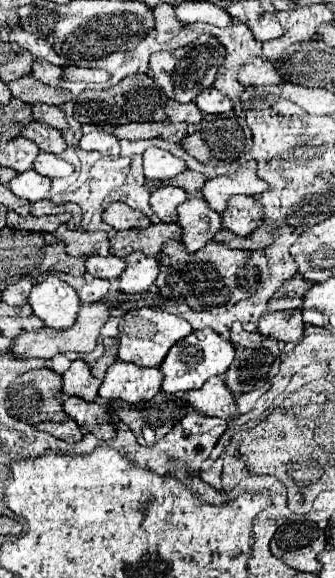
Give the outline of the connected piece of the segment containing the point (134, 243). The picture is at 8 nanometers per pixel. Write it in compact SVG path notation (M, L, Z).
M151 224L145 230L125 230L115 232L109 240L109 254L125 258L131 252L139 250L145 256L157 256L161 252L161 244L167 240L179 240L179 226L177 224Z

